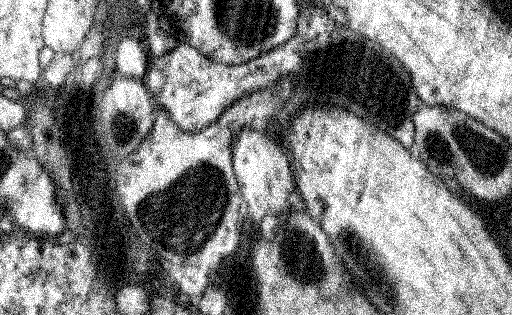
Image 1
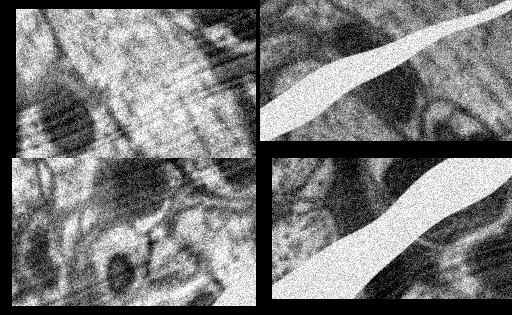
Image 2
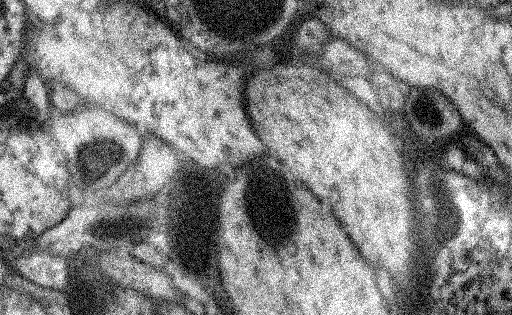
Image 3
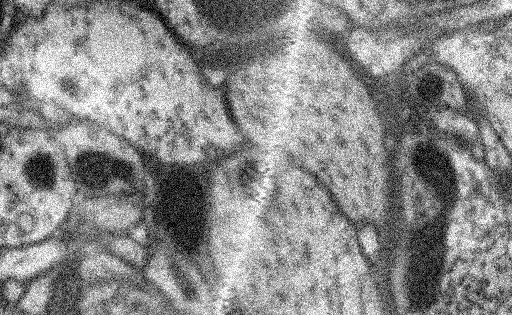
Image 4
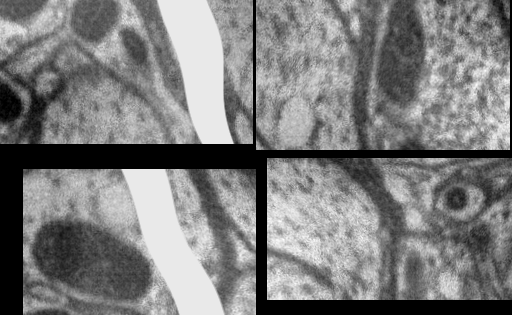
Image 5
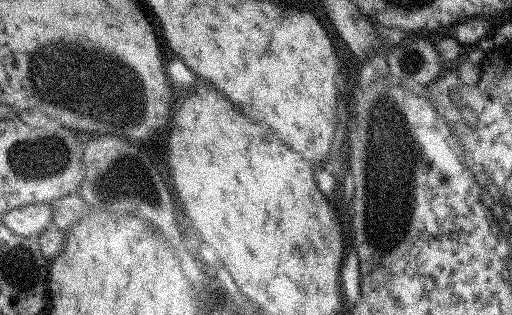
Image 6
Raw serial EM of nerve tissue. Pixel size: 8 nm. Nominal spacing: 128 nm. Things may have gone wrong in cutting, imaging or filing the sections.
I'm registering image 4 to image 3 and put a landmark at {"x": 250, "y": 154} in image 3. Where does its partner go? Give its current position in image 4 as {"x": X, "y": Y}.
{"x": 250, "y": 162}

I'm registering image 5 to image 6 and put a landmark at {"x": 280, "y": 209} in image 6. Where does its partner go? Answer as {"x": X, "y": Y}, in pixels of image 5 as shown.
{"x": 298, "y": 35}

